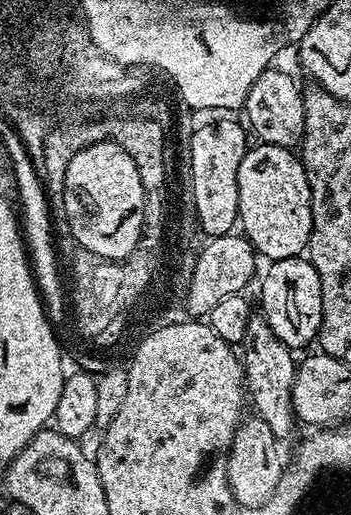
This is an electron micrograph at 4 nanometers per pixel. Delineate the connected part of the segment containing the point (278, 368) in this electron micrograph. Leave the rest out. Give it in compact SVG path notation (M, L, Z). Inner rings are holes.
M252 314L249 329L245 329L245 337L241 344L245 391L249 396L250 406L251 403L255 406L254 414L269 424L269 428L279 441L289 438L291 430L297 427L295 410L291 400L297 359L296 356L291 355L294 355L292 348L285 346L277 337L277 333L273 333L273 329L269 329L262 314Z

